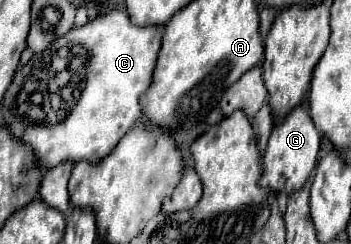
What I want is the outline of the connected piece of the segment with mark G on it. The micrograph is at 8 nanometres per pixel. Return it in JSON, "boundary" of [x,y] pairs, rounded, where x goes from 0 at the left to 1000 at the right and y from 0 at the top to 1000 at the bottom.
{"boundary":[[[869,426],[829,451],[772,541],[755,648],[749,648],[749,730],[744,754],[783,787],[840,787],[852,779],[903,672],[903,631],[915,598],[915,549],[886,500],[880,451]]]}

